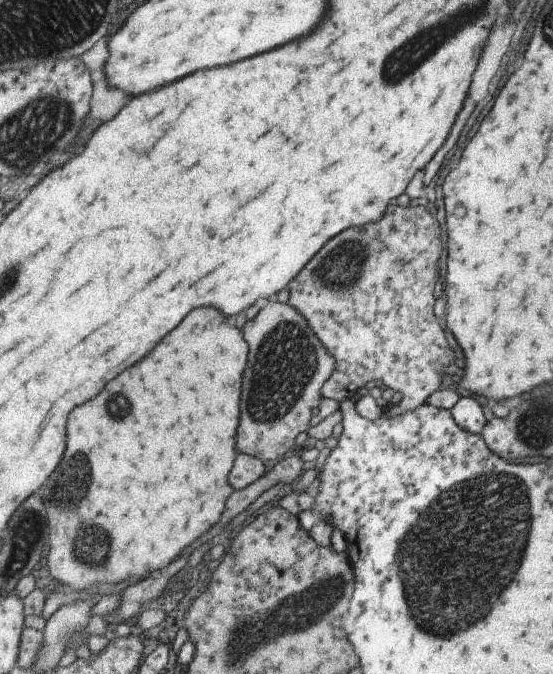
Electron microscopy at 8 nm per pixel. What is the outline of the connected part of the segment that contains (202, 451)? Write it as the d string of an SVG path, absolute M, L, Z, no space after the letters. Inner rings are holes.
M200 308L192 312L144 364L138 364L132 374L128 370L118 376L118 380L110 382L106 392L72 412L70 452L66 452L62 468L46 486L46 490L50 490L46 503L52 542L45 562L58 583L81 591L94 586L98 590L98 586L106 582L108 586L121 587L150 578L156 570L172 566L190 546L220 524L236 492L230 484L230 472L238 458L238 430L242 422L242 390L248 358L250 344L244 334L232 326L220 310ZM130 392L136 396L136 402L146 400L146 406L134 406L128 412Z

